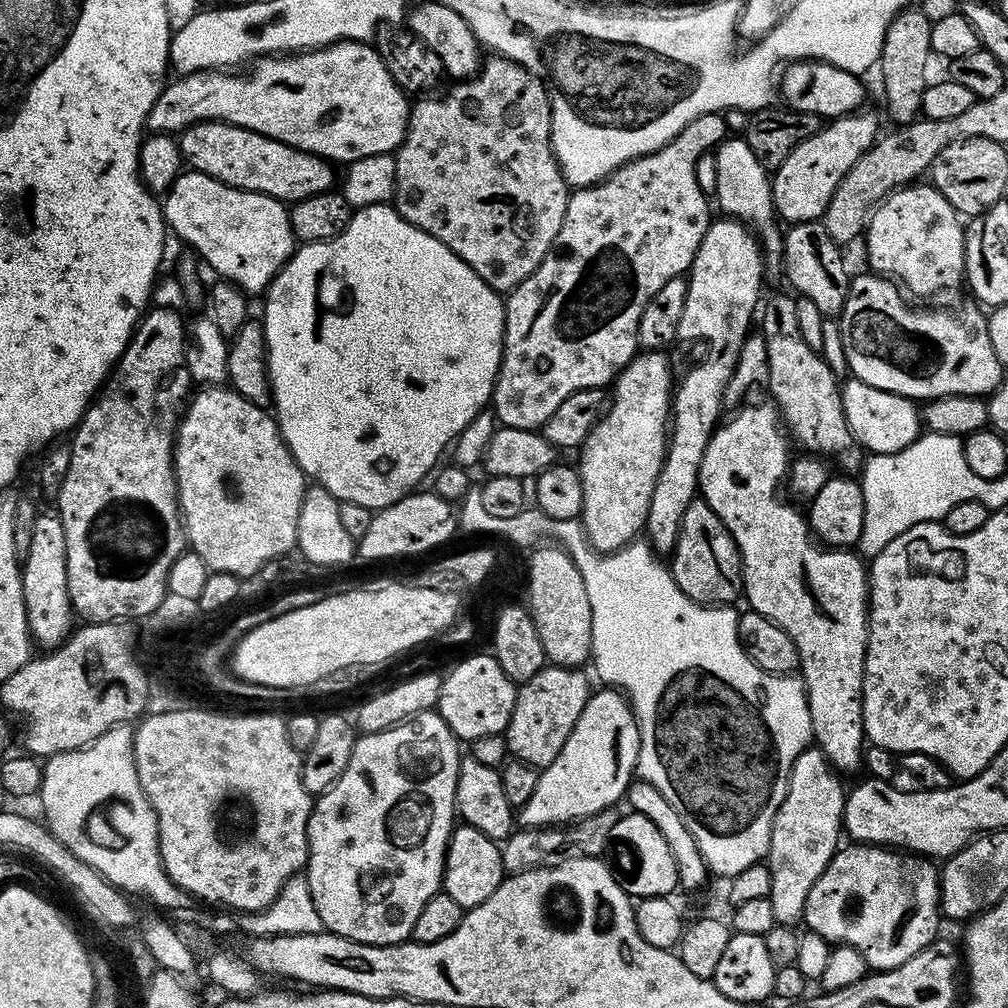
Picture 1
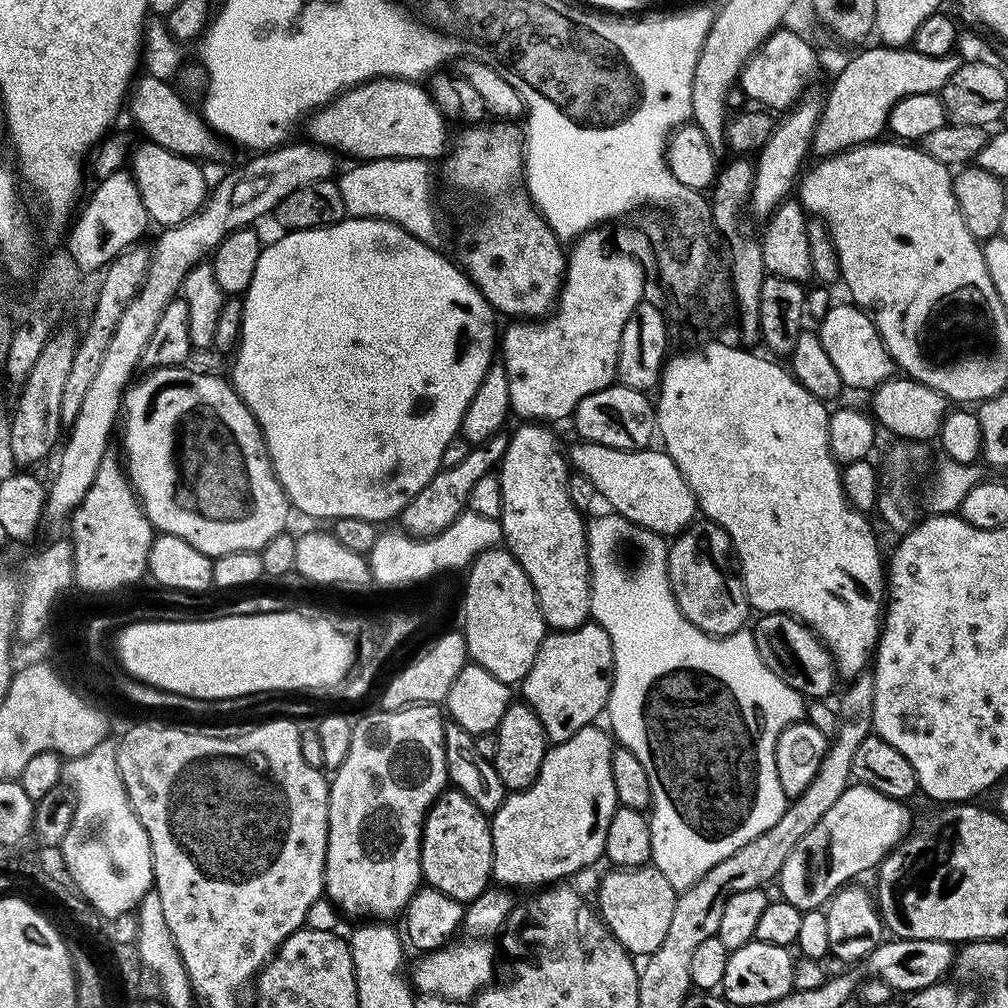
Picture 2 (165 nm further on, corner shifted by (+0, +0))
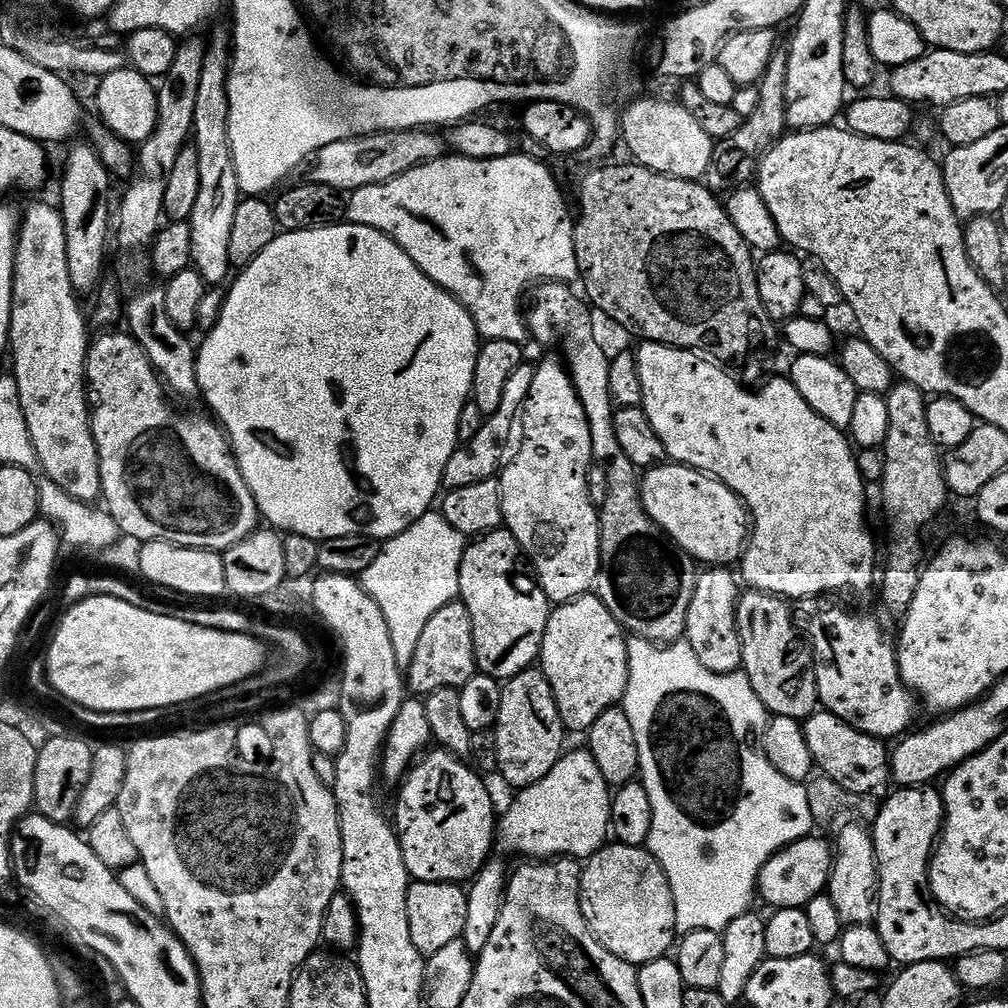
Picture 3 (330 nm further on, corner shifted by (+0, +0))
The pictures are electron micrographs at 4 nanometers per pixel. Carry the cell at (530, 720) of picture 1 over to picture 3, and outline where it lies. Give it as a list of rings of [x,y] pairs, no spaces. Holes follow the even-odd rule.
[[[594,594],[555,605],[549,611],[542,634],[538,667],[546,682],[550,682],[550,690],[554,690],[554,702],[565,729],[569,733],[583,733],[602,710],[613,707],[623,697],[628,681],[625,629]]]

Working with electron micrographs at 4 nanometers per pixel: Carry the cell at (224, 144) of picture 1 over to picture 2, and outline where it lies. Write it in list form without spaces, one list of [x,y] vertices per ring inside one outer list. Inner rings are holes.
[[[147,74],[141,75],[131,85],[130,108],[132,104],[132,116],[136,119],[137,126],[145,132],[144,136],[149,141],[168,151],[176,152],[180,156],[201,158],[200,156],[214,155],[217,137],[212,129],[208,127],[199,111],[191,112],[184,105],[183,98],[185,97],[175,87],[172,89],[170,85],[168,80],[159,80],[158,77]]]

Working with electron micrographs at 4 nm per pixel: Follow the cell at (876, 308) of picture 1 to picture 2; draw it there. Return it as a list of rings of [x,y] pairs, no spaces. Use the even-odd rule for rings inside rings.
[[[851,302],[833,303],[832,308],[819,321],[818,335],[830,362],[834,362],[834,370],[838,370],[838,378],[842,378],[844,388],[875,389],[881,380],[889,375],[890,357],[880,340],[876,323],[863,308]]]

